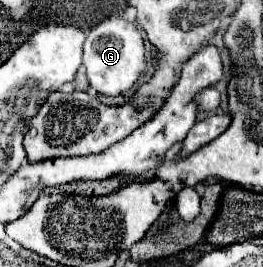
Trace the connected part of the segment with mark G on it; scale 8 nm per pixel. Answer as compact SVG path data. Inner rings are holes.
M112 17L94 26L86 38L82 63L86 67L90 87L96 89L98 95L106 97L128 93L146 69L146 47L138 29L122 17Z

